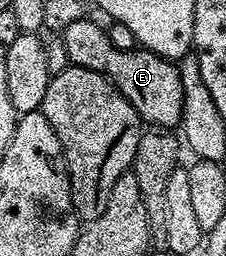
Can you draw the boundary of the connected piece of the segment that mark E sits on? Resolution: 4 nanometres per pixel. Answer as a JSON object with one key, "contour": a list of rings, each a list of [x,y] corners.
{"contour":[[[87,16],[78,19],[78,23],[70,23],[70,27],[64,29],[62,40],[66,47],[69,65],[103,73],[115,85],[116,90],[131,103],[134,111],[138,111],[145,126],[159,127],[164,131],[179,126],[184,92],[180,70],[173,62],[152,53],[149,49],[114,47],[107,32],[90,23]]]}

